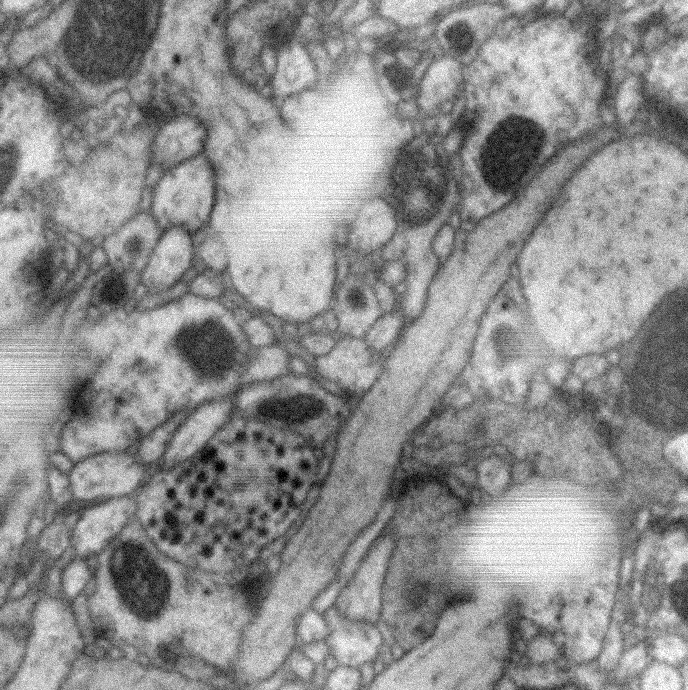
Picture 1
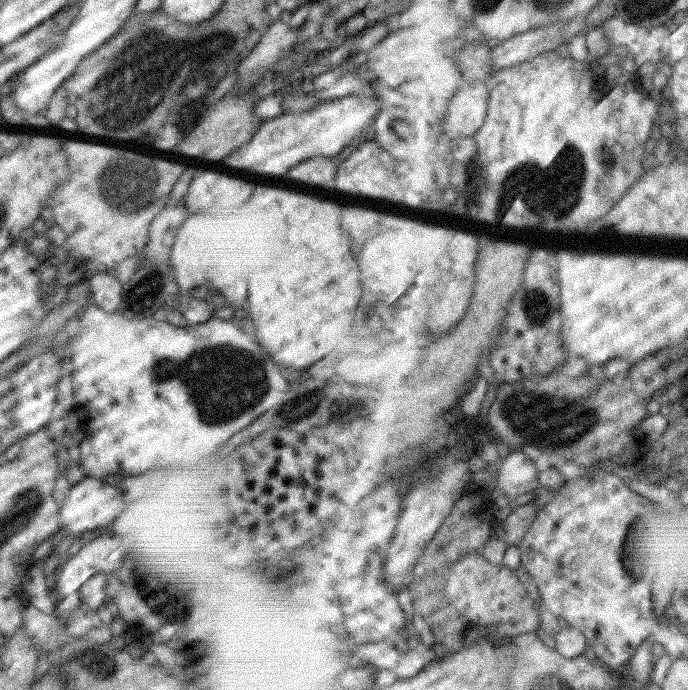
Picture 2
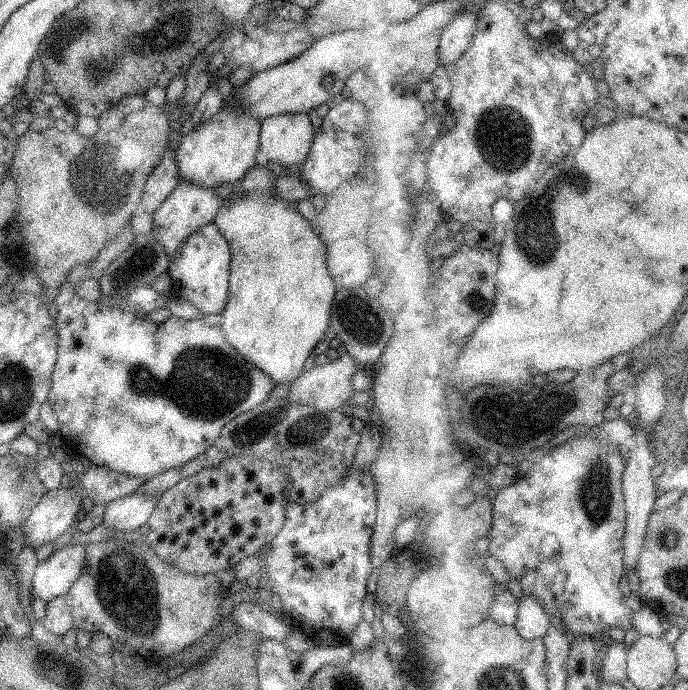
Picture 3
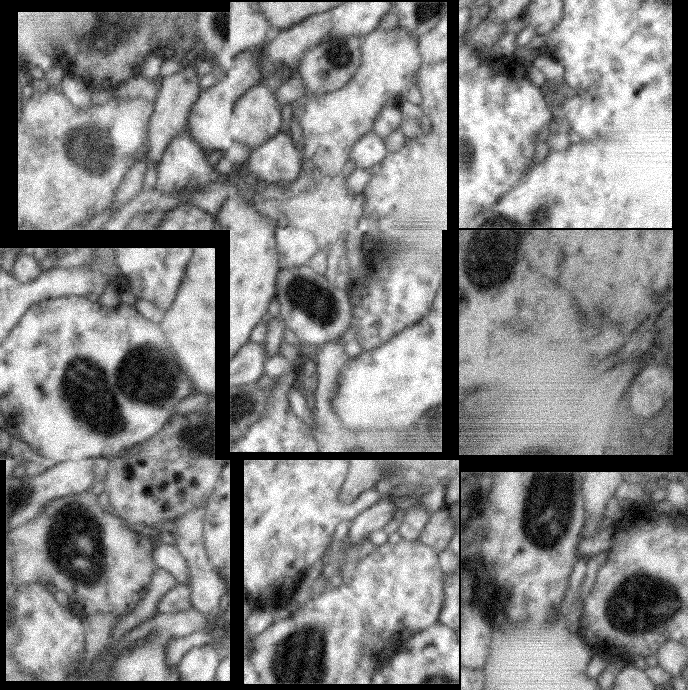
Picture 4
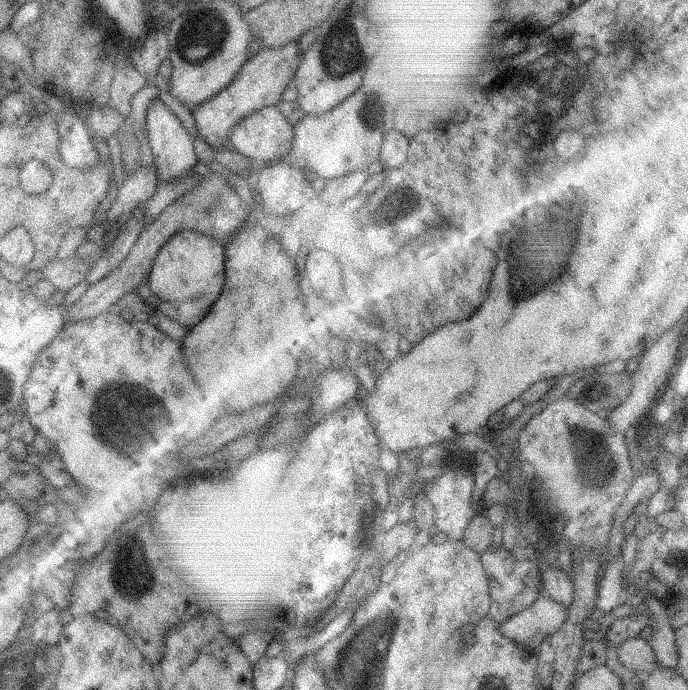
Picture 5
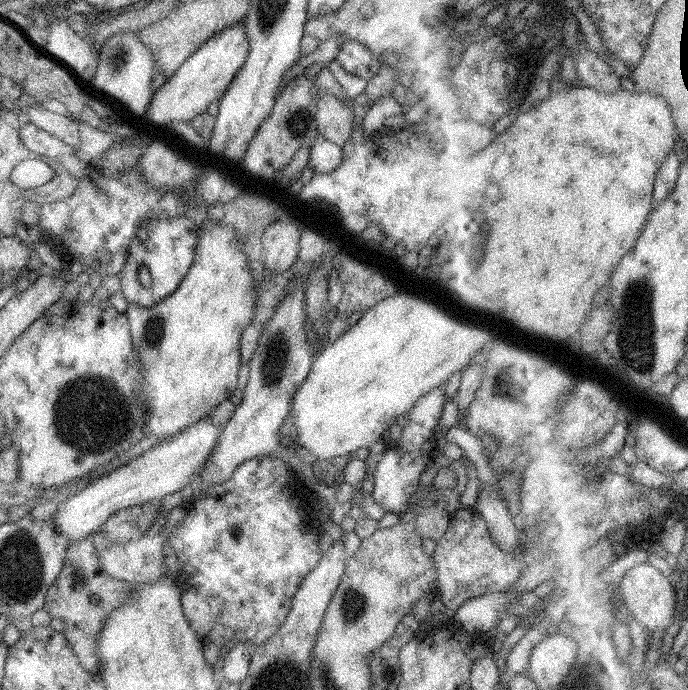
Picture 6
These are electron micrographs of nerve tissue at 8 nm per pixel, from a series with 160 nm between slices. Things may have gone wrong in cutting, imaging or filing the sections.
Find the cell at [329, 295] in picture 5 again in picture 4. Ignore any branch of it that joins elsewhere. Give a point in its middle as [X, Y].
[295, 243]

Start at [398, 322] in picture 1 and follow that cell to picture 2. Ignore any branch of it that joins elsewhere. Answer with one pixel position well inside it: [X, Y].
[366, 370]

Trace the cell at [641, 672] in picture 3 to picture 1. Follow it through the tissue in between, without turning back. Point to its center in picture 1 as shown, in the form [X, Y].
[660, 684]

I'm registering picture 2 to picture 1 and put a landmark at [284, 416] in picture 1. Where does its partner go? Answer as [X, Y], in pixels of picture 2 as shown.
[322, 414]

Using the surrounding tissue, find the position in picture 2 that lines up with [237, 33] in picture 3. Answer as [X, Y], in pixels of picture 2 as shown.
[259, 72]

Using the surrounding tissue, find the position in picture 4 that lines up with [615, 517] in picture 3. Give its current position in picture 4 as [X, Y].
[567, 554]

